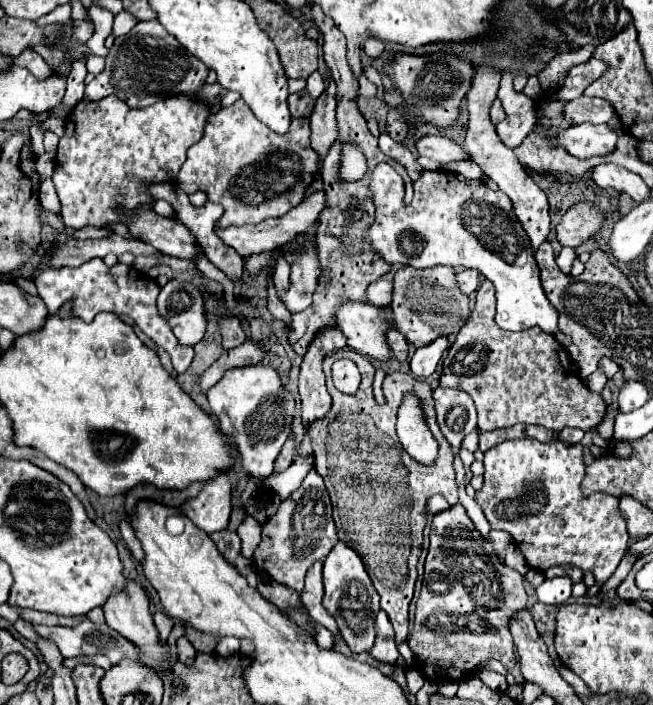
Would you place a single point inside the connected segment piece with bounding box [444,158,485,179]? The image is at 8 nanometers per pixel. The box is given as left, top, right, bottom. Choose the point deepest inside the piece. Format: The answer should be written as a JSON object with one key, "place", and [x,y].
{"place":[468,168]}

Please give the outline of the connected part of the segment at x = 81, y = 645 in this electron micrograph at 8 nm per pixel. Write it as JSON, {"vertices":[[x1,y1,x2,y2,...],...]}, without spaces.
{"vertices":[[89,619,77,623,75,627,35,625,35,633,41,639,53,641,63,657,105,653,111,663,121,661,121,657,139,661,139,651,131,641,127,641,107,625,95,625]]}

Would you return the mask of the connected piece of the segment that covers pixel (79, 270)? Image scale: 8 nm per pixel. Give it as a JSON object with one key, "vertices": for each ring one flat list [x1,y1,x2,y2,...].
{"vertices":[[91,259,91,261,83,263,81,267,63,267,63,269,53,269,53,271,51,269,41,271,35,279,35,285,39,289,39,297,47,305,49,315,57,315,61,305,65,305,65,303,71,303,71,313,85,323,93,321,93,317,103,311,129,315,147,337,151,337,159,347,163,347,171,355,173,369,179,375,193,361,193,347,181,345,177,341,177,337,173,335,169,323,157,311,157,295,161,291,157,281,129,265,117,263,113,267,107,267,101,259]]}

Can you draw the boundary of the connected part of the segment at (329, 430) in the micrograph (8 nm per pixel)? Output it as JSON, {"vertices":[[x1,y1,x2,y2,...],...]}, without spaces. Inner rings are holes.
{"vertices":[[349,347,339,349,339,351,325,357,323,372,327,375,327,389,329,389,329,395,333,397,333,407,323,419,309,425,309,435,311,435,313,451,315,451,315,471,323,477,327,493,331,497,333,519,335,519,335,525,337,525,339,539,343,543,347,543,349,547,353,547,359,553,359,557,363,559,365,569,367,569,367,573,369,573,379,597,381,597,381,611,387,613,387,617,389,617,389,621,395,629,395,641,403,643,405,637,409,635,409,601,413,597,413,587,415,587,415,581,417,581,415,565,417,565,417,559,419,559,421,547,423,547,423,529,425,529,425,523,427,523,427,501,429,501,431,495,436,493,443,495,450,505,455,505,459,501,455,469,453,469,453,453,451,453,451,447,449,447,447,439,443,437,437,423,433,389,425,381,415,379,411,373,401,373,401,371,390,373,390,376,388,376,388,391,383,391,387,403,377,405,375,399,373,399,372,388,375,368,371,361,367,357,363,357,361,353,357,353],[341,357,351,359,361,371,361,387,355,395,345,395,345,393,341,393,333,387,331,365],[407,391,421,397,429,429,431,429,435,439,439,441,439,455,431,465,423,465,423,463,415,461,413,457,409,457,409,453,403,449,403,445,399,443,397,433,395,433,397,409,399,409,399,405,403,401,403,395]]}

